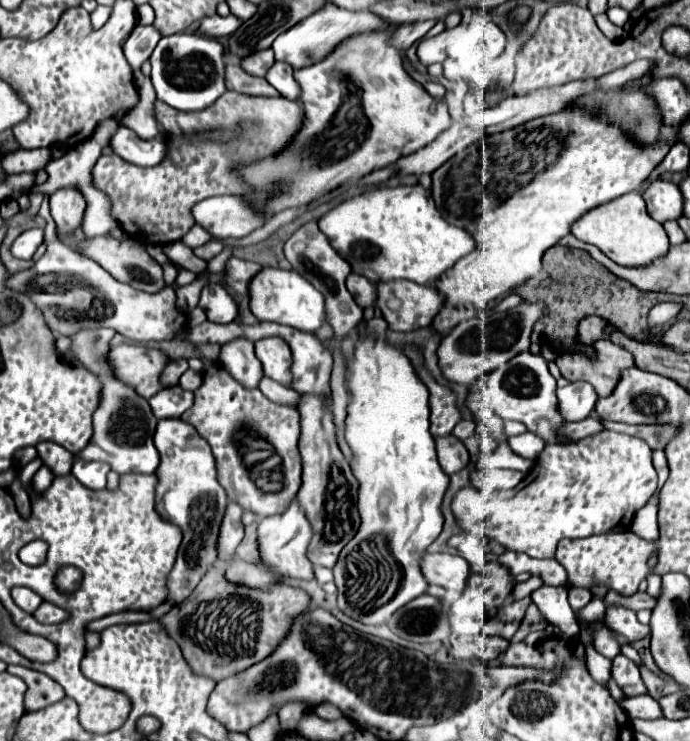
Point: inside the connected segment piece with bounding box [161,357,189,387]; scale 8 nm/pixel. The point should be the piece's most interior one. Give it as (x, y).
(171, 375)

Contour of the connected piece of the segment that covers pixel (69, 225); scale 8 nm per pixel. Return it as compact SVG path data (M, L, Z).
M57 189L49 197L49 207L51 207L51 217L57 225L57 239L63 241L63 239L71 237L77 231L77 227L81 227L87 205L79 191Z

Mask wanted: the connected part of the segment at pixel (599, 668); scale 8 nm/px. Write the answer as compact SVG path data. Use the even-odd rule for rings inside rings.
M585 645L585 653L587 653L587 669L591 673L591 677L597 683L605 683L611 679L611 661L607 657L603 657L601 653L597 653L593 649L593 645Z

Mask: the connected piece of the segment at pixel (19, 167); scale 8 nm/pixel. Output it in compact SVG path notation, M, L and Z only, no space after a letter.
M19 149L1 159L1 167L5 173L23 173L23 171L39 171L45 163L51 161L51 149Z

